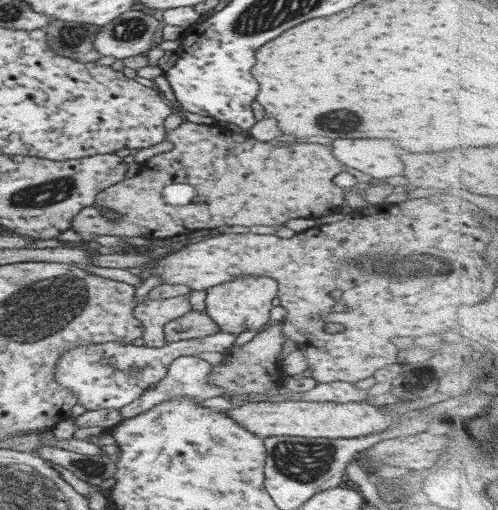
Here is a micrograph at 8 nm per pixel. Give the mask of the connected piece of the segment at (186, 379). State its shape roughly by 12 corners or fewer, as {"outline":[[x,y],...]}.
{"outline":[[180,356],[168,365],[154,388],[118,410],[136,416],[174,398],[204,400],[216,396],[244,402],[209,384],[209,363]]}

